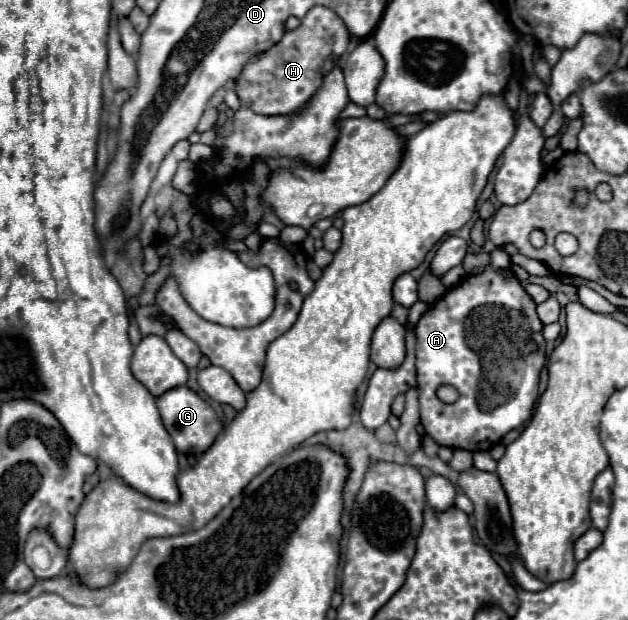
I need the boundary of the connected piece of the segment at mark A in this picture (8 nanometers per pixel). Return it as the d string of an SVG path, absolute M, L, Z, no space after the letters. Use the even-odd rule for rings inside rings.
M494 249L490 253L490 263L488 267L478 273L478 275L470 275L466 277L462 283L450 287L440 299L436 299L430 309L420 317L420 321L416 323L414 327L414 333L416 333L416 369L418 369L418 391L420 391L420 421L426 429L426 435L430 435L438 445L446 445L450 449L466 449L466 451L490 451L492 447L490 445L496 445L500 443L500 439L520 427L526 419L530 419L530 413L532 413L532 405L538 397L538 377L540 377L540 369L544 367L544 361L546 361L546 341L542 337L542 321L538 319L536 315L536 303L532 301L532 297L526 293L526 289L520 285L520 281L516 279L516 275L512 275L512 259L510 255L504 251L504 249ZM440 385L452 385L458 389L460 397L456 403L444 403L436 397L436 389Z

